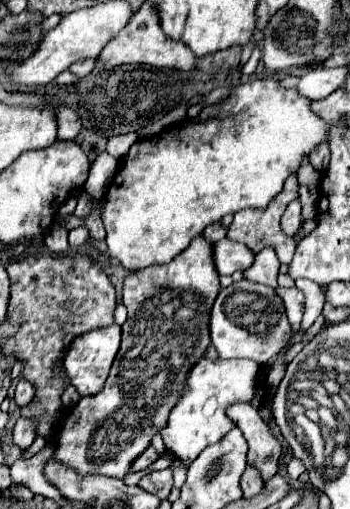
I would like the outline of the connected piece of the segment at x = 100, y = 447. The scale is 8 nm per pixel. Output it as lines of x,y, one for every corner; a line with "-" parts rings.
200,235
170,263
134,271
124,279
122,301
128,309
128,321
122,325
120,351
104,389
94,397
82,397
64,417
54,459
78,469
82,475
98,473
122,479
134,455
142,453
152,435
166,425
186,371
210,345
210,307
220,291
210,247
212,243

